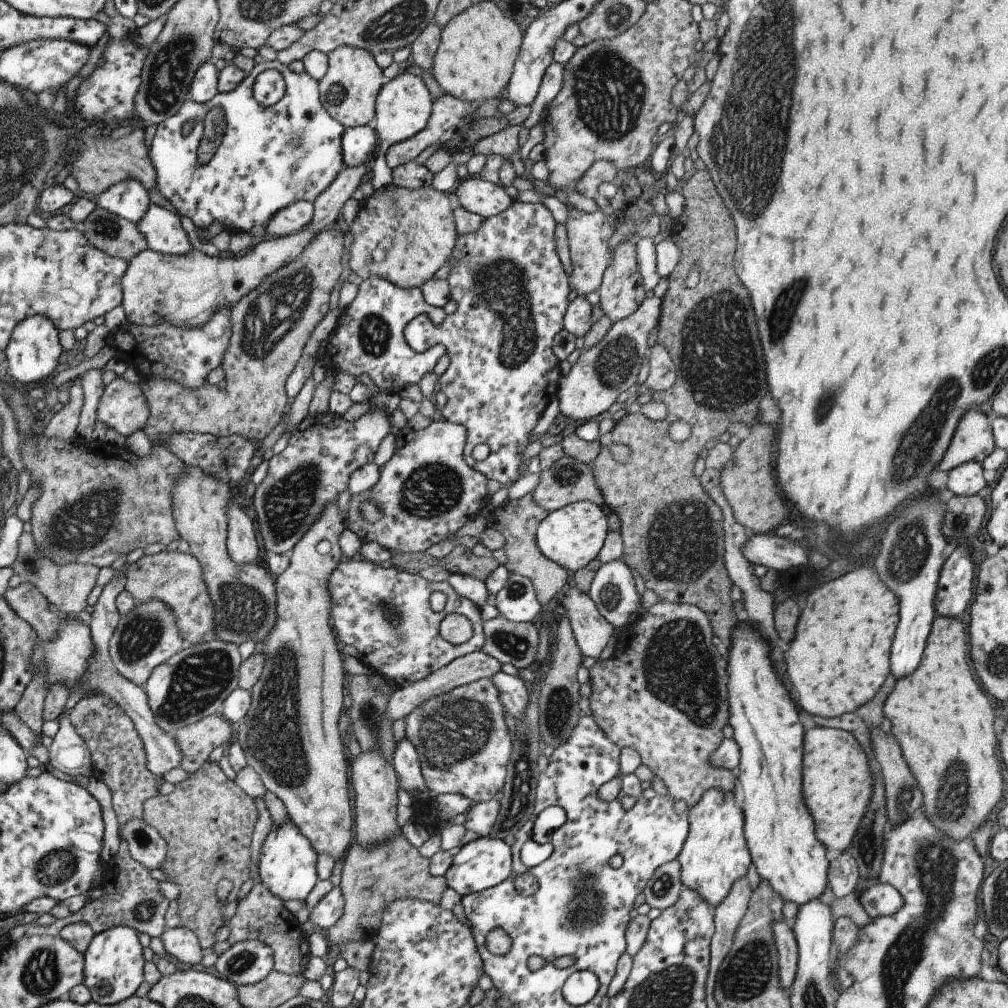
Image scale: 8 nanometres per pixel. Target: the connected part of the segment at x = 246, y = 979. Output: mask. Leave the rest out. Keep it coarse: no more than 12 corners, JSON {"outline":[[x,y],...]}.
{"outline":[[264,943],[227,948],[213,968],[235,986],[256,984],[272,971]]}

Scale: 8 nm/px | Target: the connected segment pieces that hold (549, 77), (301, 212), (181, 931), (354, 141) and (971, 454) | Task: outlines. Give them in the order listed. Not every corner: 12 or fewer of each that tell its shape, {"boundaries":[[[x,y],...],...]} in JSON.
{"boundaries":[[[563,65],[545,68],[522,127],[531,129],[560,90]],[[312,202],[277,210],[264,232],[273,238],[299,233],[310,224]],[[184,927],[165,928],[158,936],[165,953],[185,964],[203,952]],[[371,124],[345,128],[343,166],[372,164],[377,140]],[[969,410],[935,470],[981,463],[993,452],[985,414]]]}

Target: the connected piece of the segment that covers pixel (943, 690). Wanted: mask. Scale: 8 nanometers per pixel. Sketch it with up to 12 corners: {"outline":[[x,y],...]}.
{"outline":[[934,616],[883,714],[953,840],[1003,792],[965,626]]}

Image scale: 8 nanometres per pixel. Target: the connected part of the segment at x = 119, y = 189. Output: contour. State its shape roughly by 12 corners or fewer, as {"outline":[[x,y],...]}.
{"outline":[[135,180],[111,186],[96,206],[135,225],[150,204]]}

